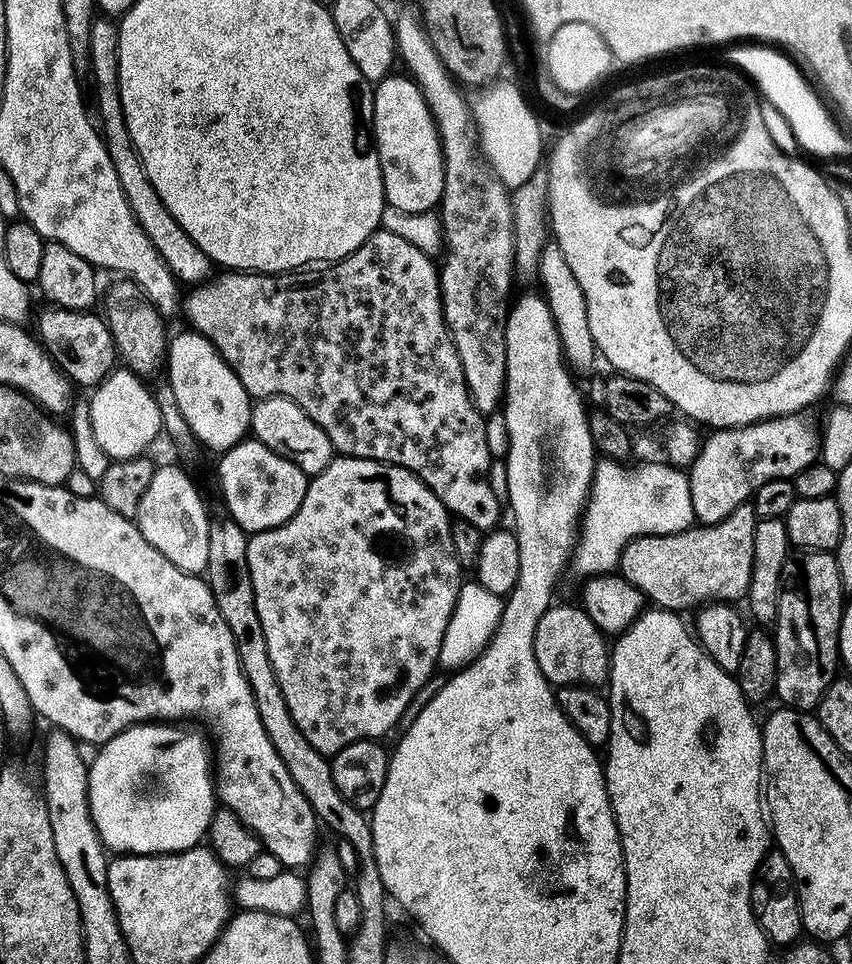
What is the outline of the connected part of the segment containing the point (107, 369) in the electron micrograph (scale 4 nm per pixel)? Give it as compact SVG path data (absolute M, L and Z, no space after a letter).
M55 306L44 307L48 308L41 310L35 331L40 343L44 345L45 352L55 360L73 385L80 387L81 384L82 387L88 388L87 390L95 389L118 364L114 338L105 317L100 314L95 316L95 311L92 310L79 312Z

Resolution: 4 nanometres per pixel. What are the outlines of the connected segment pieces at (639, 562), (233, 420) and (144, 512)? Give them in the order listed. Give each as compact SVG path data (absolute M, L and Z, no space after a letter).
M751 503L739 504L717 524L700 524L665 536L639 536L622 550L619 575L642 590L655 607L677 614L705 602L743 601L750 586L757 519Z
M187 331L178 333L176 337L173 335L167 345L168 384L172 387L176 408L185 420L187 431L205 449L223 454L249 435L253 401L232 367L217 354L215 346L201 332Z
M168 464L157 467L142 502L138 502L138 514L134 523L140 527L142 538L158 550L174 566L184 572L200 574L208 567L208 517L209 509L204 509L204 500L196 489L197 481L180 466Z

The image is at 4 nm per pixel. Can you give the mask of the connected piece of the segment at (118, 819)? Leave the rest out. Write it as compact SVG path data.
M149 722L147 724L135 724L133 728L127 728L125 732L119 732L114 738L110 738L100 749L97 751L94 762L90 765L88 770L88 801L90 802L90 814L92 815L92 821L94 826L98 830L100 835L100 841L103 842L105 849L111 850L116 854L131 854L134 856L157 856L159 852L184 852L187 848L195 848L205 839L208 831L208 823L212 821L212 816L216 813L218 807L218 797L214 791L214 772L210 767L210 744L200 732L195 732L194 729L188 728L192 726L181 726L176 722Z

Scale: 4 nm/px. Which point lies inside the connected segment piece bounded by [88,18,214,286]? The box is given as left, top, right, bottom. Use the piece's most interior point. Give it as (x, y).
(191, 266)

